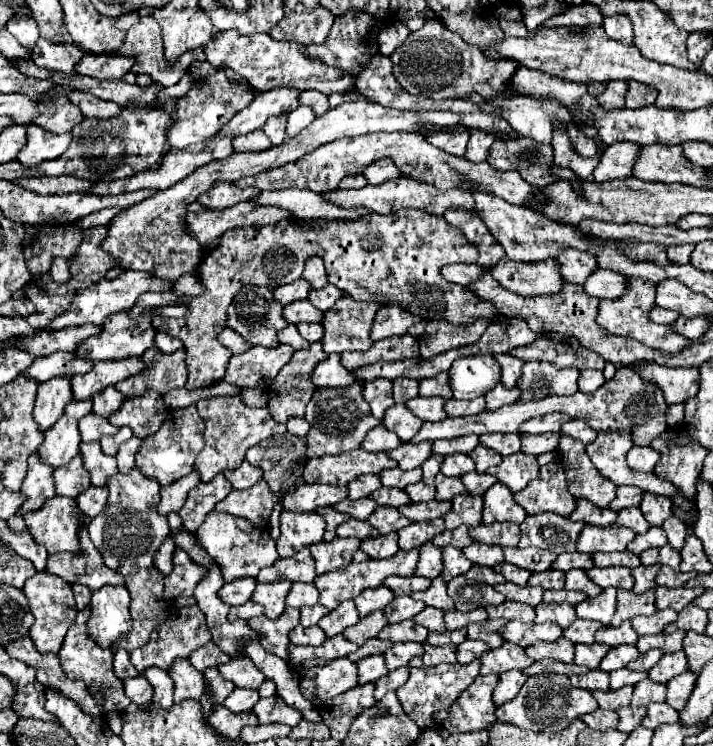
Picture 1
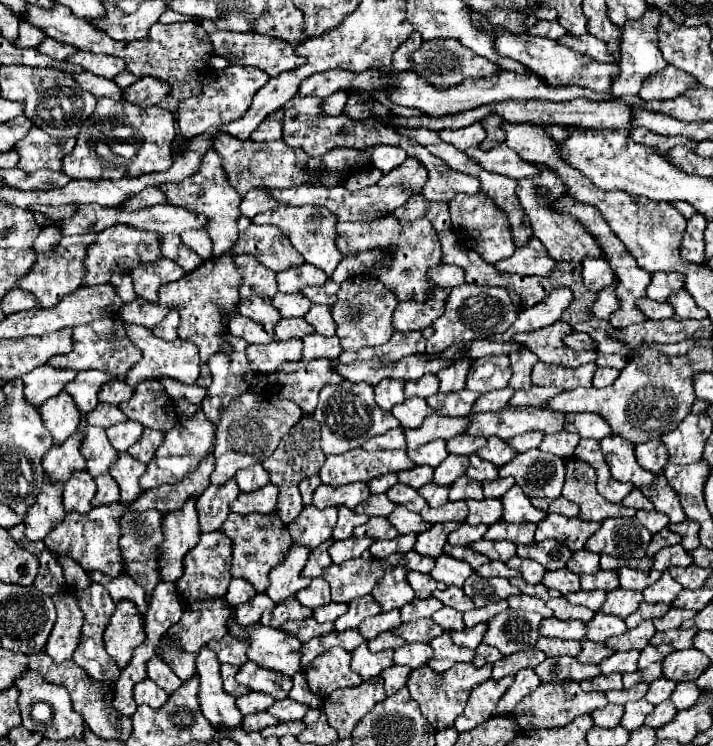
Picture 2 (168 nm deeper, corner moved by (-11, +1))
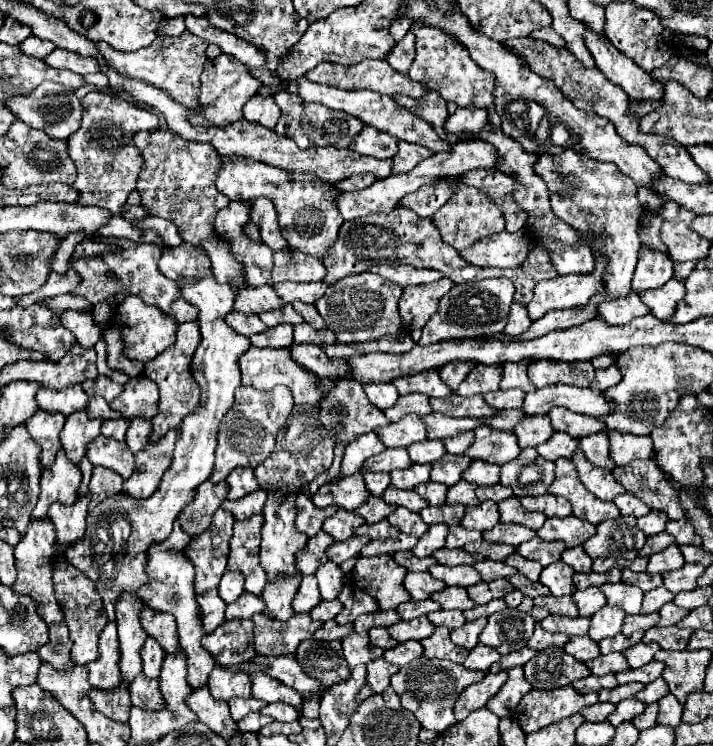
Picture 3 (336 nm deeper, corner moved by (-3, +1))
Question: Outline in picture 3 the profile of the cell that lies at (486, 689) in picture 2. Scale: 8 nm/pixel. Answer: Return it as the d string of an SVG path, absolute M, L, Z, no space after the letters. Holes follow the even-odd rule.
M504 670L496 672L496 674L488 672L482 682L468 686L468 690L464 690L464 694L460 694L460 698L456 700L456 706L454 706L456 720L464 720L470 712L486 706L486 702L500 690L500 686L506 682L506 678L508 678L508 674Z

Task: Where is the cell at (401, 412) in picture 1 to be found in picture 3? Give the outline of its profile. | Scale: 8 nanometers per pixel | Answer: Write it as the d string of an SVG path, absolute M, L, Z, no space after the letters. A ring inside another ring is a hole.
M408 394L408 396L400 396L396 406L390 406L388 410L384 410L384 414L388 416L390 422L398 422L402 416L406 414L418 414L418 416L426 416L430 414L430 398L424 394Z

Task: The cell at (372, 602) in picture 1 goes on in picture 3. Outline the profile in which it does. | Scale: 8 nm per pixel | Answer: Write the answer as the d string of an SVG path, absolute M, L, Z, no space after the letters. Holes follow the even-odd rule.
M360 556L352 570L352 582L366 594L378 600L380 610L392 610L410 600L402 580L406 576L404 566L396 564L392 556Z

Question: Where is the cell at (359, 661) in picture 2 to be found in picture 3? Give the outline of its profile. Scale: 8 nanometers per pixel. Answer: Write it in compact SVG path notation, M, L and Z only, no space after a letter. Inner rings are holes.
M352 630L348 636L342 638L342 650L350 668L358 664L368 664L384 654L384 650L370 644L368 634L360 634L356 630Z

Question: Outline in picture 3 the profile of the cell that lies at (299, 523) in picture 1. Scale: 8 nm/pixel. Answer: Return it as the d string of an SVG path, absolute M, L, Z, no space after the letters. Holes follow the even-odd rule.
M300 494L298 500L296 500L296 510L298 510L298 516L296 516L296 528L300 532L304 532L306 536L314 536L322 530L322 524L326 518L330 518L338 506L328 506L328 508L318 508L314 506L312 498L310 496L304 496Z

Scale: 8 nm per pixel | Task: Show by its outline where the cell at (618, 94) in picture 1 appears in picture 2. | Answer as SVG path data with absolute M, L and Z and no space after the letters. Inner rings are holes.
M648 8L646 14L636 20L636 22L626 22L624 30L622 30L622 46L620 46L620 78L616 78L616 82L612 82L612 94L614 96L624 96L624 94L638 94L642 88L642 82L652 76L658 74L660 70L666 68L666 60L662 58L660 50L658 50L658 28L660 22L660 12L656 12L656 8Z

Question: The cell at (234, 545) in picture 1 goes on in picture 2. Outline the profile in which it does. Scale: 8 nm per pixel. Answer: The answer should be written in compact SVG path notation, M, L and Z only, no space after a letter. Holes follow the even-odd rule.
M230 512L224 526L220 528L224 536L232 540L232 576L248 580L258 592L264 592L268 586L268 572L284 560L284 554L292 546L292 538L278 514L234 514Z

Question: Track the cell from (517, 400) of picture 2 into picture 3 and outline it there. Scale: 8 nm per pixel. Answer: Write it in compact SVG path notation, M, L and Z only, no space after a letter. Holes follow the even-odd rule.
M546 386L540 390L534 390L526 394L522 410L526 414L546 414L548 410L562 406L574 412L600 416L600 414L612 414L612 406L608 406L608 400L602 392L592 388L576 388L576 386Z

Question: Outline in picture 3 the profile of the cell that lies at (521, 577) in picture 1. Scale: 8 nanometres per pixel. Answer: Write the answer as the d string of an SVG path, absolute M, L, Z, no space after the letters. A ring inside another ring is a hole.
M512 554L508 560L506 560L510 566L514 566L520 574L524 574L528 580L532 580L532 582L536 582L538 580L538 576L540 576L540 572L542 572L542 566L538 564L538 562L534 562L534 560L528 560L528 558L524 558L524 556L520 556L520 554Z

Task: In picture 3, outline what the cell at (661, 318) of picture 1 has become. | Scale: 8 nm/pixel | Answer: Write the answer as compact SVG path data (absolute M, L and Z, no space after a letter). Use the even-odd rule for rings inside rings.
M630 292L624 298L616 298L616 300L608 300L608 302L600 302L600 306L596 306L596 318L600 318L602 322L610 324L610 326L622 326L628 324L630 320L648 314L648 306L642 304L642 300L638 298L636 292Z

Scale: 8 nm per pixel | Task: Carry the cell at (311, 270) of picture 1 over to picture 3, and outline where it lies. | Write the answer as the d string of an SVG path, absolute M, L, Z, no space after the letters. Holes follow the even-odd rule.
M220 156L220 160L224 162L224 166L218 172L216 186L222 194L226 194L230 200L240 200L240 196L266 196L266 198L270 198L276 206L276 212L278 212L282 236L288 240L290 246L302 250L304 254L314 254L314 256L324 256L328 252L328 248L336 240L338 230L344 222L344 218L340 216L340 212L336 208L336 194L340 194L340 190L336 190L336 186L324 184L320 178L310 176L310 174L276 170L274 166L264 166L264 162L244 162L242 158L224 158L224 156Z

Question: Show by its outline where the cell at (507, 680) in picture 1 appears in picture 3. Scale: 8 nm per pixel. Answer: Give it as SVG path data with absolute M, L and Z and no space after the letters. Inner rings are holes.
M520 666L510 668L510 670L508 670L508 680L504 682L500 694L496 694L496 698L488 700L488 710L492 710L492 712L494 712L496 716L500 716L500 718L508 718L508 716L516 710L520 698L522 698L530 688L532 688L532 686L526 682L522 668L520 668Z

